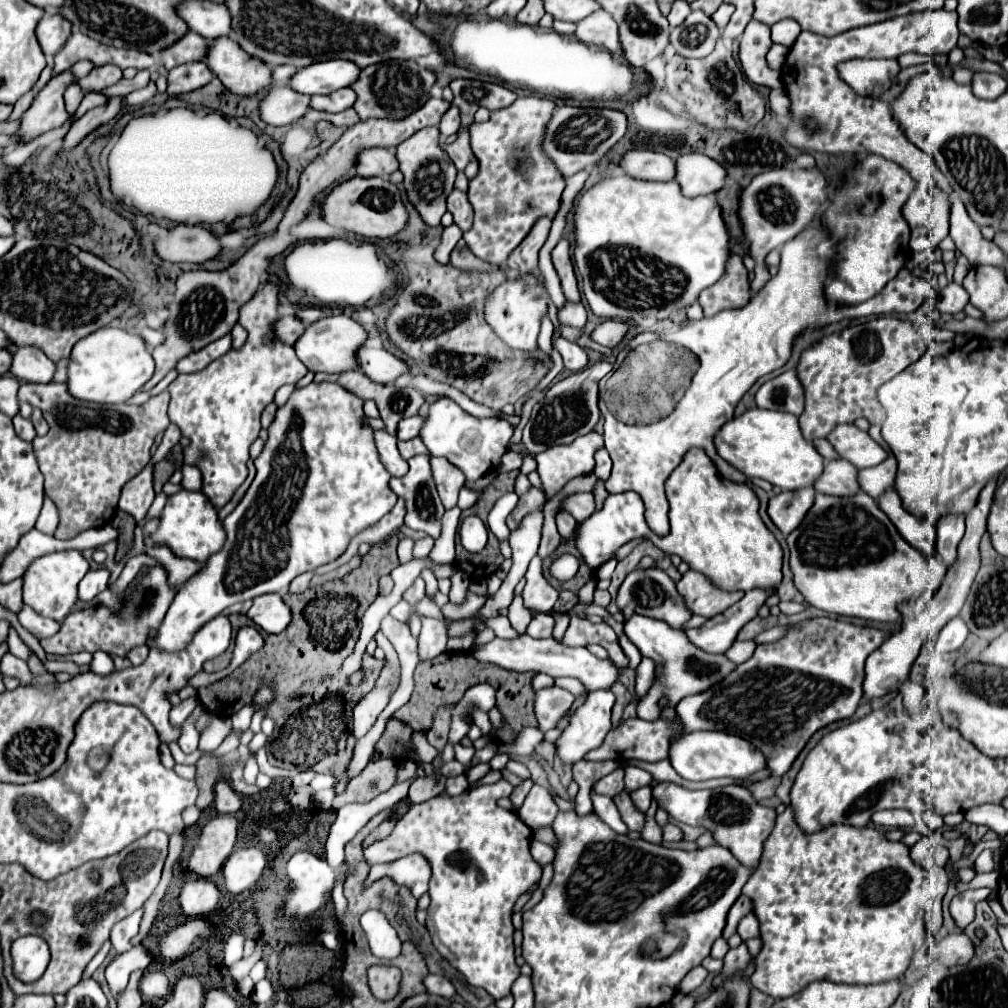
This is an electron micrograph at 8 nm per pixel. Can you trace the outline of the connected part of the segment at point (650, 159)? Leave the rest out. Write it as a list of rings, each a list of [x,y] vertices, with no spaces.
[[[632,149],[620,159],[620,167],[626,175],[644,181],[672,181],[674,179],[674,159],[664,153],[648,149]]]

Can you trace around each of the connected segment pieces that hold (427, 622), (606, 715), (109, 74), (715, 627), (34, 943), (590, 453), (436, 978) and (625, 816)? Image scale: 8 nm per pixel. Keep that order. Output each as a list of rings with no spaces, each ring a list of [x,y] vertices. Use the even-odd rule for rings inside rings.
[[[422,617],[422,631],[418,635],[418,649],[420,649],[420,661],[432,659],[440,655],[446,649],[448,641],[448,619],[434,619],[434,617]]]
[[[590,691],[586,701],[576,709],[572,711],[570,715],[570,721],[566,725],[566,729],[562,731],[562,735],[554,741],[554,747],[556,747],[556,757],[564,763],[564,765],[572,765],[580,759],[584,759],[584,755],[590,751],[590,749],[596,749],[606,733],[612,729],[612,723],[610,723],[610,711],[612,711],[612,705],[614,705],[614,695],[612,691]]]
[[[112,63],[106,65],[106,67],[94,67],[90,71],[90,75],[82,77],[78,81],[80,87],[84,89],[90,89],[90,91],[100,91],[108,85],[114,85],[118,79],[122,79],[122,69],[120,67],[114,67]]]
[[[752,589],[748,591],[738,603],[734,603],[724,613],[716,615],[714,619],[708,619],[698,629],[688,629],[686,635],[690,641],[698,647],[702,647],[708,653],[726,653],[728,647],[736,641],[738,631],[756,617],[756,611],[764,605],[766,597],[770,597],[772,591]]]
[[[36,935],[15,940],[11,946],[11,956],[15,976],[25,983],[39,979],[50,961],[50,951],[46,941]]]
[[[590,431],[570,445],[550,447],[536,455],[538,475],[544,487],[546,501],[552,499],[570,479],[588,475],[594,469],[594,453],[604,447],[602,435]]]
[[[428,973],[426,979],[424,979],[424,987],[432,995],[440,995],[440,997],[454,997],[456,995],[454,985],[446,977],[442,977],[442,975]]]
[[[624,791],[620,795],[614,797],[614,803],[622,815],[622,821],[628,825],[630,831],[640,831],[644,827],[644,813],[640,813],[632,801],[630,801],[630,795]]]

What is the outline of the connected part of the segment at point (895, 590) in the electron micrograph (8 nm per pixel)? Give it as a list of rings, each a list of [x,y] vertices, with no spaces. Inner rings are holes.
[[[862,491],[850,497],[816,495],[816,501],[804,521],[786,537],[786,541],[790,547],[790,569],[796,589],[804,595],[806,603],[834,615],[896,623],[900,617],[900,603],[912,599],[922,601],[930,593],[936,593],[942,577],[946,575],[946,567],[936,561],[936,557],[924,557],[924,553],[908,545],[894,529],[892,521],[880,511],[878,503]]]

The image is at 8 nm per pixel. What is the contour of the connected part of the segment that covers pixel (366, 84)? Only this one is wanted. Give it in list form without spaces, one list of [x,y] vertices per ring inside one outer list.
[[[382,61],[370,67],[364,67],[358,75],[358,83],[352,83],[350,89],[356,93],[354,109],[362,121],[366,119],[402,119],[414,113],[430,99],[430,87],[434,85],[434,73],[416,61]]]

